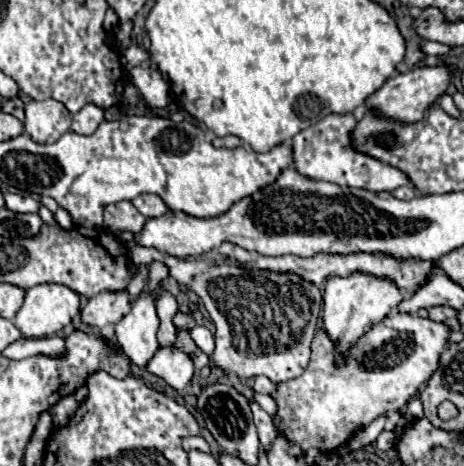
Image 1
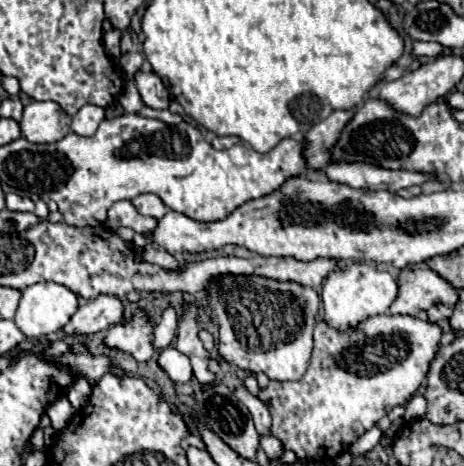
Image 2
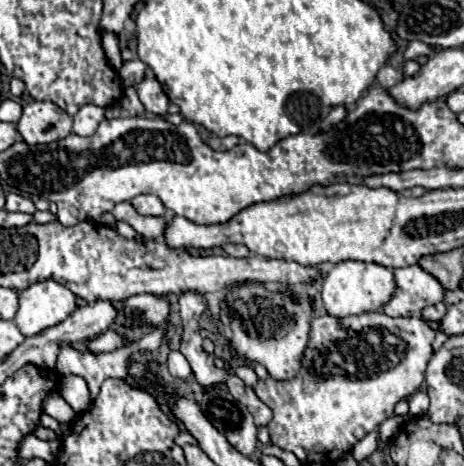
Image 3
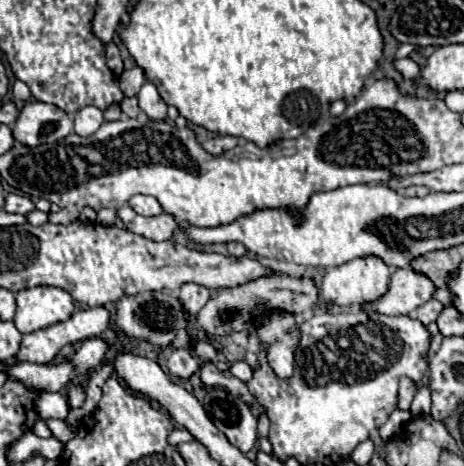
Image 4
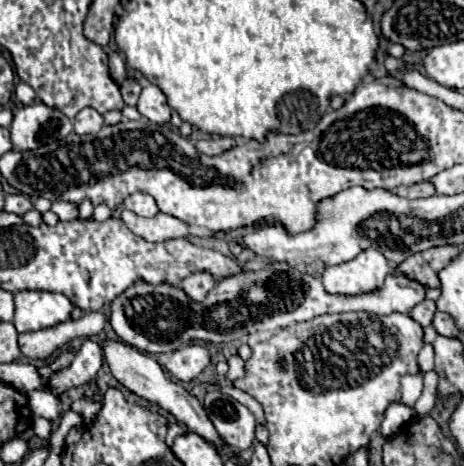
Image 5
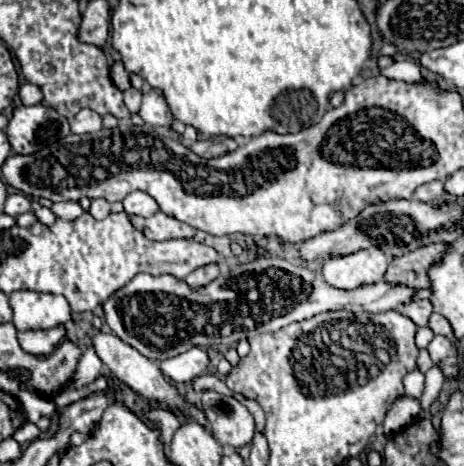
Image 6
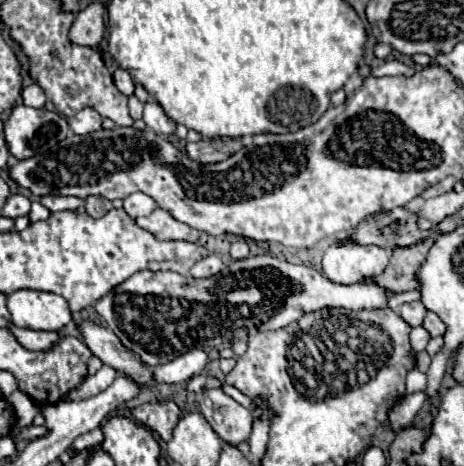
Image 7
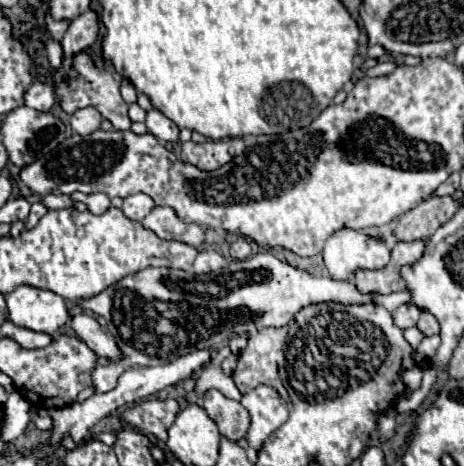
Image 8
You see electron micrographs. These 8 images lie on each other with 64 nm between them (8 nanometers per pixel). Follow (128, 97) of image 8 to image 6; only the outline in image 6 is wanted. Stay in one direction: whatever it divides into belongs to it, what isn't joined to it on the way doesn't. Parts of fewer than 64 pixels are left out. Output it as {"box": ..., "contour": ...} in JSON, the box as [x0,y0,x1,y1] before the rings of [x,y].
{"box":[110,62,130,90],"contour":[[[114,62],[112,68],[110,68],[110,72],[112,72],[112,80],[114,80],[114,84],[116,84],[120,90],[130,88],[130,76],[128,76],[126,68],[122,66],[122,62]]]}

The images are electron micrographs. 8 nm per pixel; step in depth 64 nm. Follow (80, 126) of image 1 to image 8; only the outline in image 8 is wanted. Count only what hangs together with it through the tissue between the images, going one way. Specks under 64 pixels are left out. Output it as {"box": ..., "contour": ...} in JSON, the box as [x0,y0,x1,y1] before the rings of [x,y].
{"box":[70,106,102,136],"contour":[[[88,106],[88,108],[82,108],[78,112],[72,114],[70,118],[70,126],[74,132],[78,132],[80,136],[88,136],[92,132],[96,132],[100,128],[100,122],[102,122],[102,116],[96,108]]]}

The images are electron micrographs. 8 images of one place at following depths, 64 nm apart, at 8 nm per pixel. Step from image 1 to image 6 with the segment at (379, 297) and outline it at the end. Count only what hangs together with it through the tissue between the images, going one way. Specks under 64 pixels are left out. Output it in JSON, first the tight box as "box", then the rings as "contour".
{"box":[324,246,390,290],"contour":[[[376,246],[342,258],[324,260],[324,280],[342,290],[354,290],[362,284],[376,284],[384,278],[390,258]]]}

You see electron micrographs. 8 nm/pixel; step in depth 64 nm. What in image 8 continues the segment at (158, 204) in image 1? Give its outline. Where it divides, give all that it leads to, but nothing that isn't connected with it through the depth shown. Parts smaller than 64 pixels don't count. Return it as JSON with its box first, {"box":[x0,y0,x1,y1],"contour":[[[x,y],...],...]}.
{"box":[122,194,154,220],"contour":[[[132,194],[128,198],[124,198],[124,206],[122,206],[122,212],[130,218],[130,220],[142,220],[144,216],[148,216],[154,208],[154,200],[146,194]]]}

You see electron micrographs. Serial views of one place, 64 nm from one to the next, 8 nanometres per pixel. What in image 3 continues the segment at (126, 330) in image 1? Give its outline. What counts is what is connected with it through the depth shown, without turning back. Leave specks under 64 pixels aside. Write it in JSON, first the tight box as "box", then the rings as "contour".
{"box":[90,330,128,354],"contour":[[[108,330],[108,332],[100,334],[96,340],[90,340],[90,352],[94,352],[94,354],[112,352],[122,346],[128,346],[128,342],[116,330]]]}

